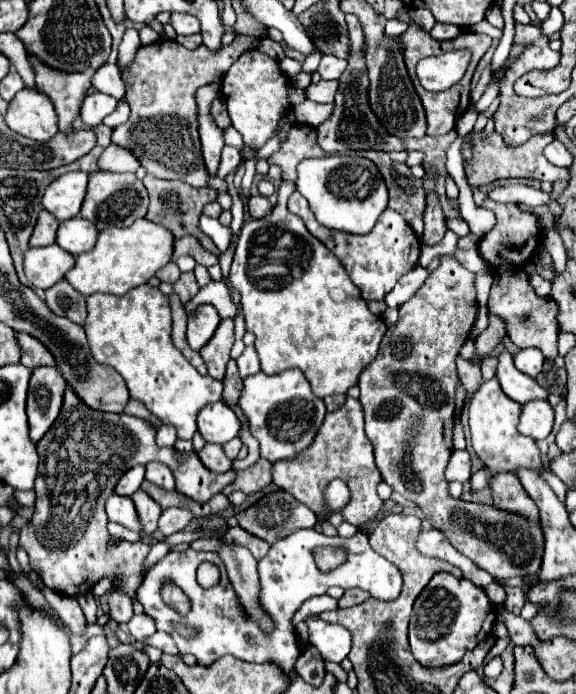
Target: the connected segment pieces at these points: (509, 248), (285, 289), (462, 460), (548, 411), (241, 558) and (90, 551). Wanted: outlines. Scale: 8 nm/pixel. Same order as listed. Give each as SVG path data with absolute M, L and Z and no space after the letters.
M488 197L483 202L482 206L484 208L488 208L488 210L492 210L496 214L496 226L480 242L480 254L482 254L482 258L492 268L500 266L500 256L510 256L512 264L522 266L532 256L532 252L538 246L538 240L534 240L538 236L538 232L540 232L536 216L530 214L530 212L520 210L516 204L496 204L496 202Z
M282 182L272 214L260 220L250 220L242 226L230 266L230 282L242 296L242 314L246 328L256 336L254 346L262 362L262 372L280 374L290 368L300 368L318 398L346 394L358 384L362 370L376 358L386 334L386 324L380 316L374 316L368 310L358 288L352 284L336 256L306 230L304 222L296 214L288 212L286 202L292 192L294 184Z
M454 450L446 468L446 480L458 480L458 482L468 482L472 472L470 472L472 464L470 464L470 454L468 450Z
M532 400L522 406L518 430L534 440L544 440L554 426L554 410L548 400Z
M224 544L218 554L226 564L228 578L232 582L240 602L248 610L248 616L254 622L258 622L258 626L264 634L272 634L274 620L260 606L260 578L258 578L258 568L256 568L254 556L244 546L236 546L236 544Z
M66 388L60 418L52 424L52 430L48 430L48 434L44 434L44 438L38 442L40 470L36 478L36 510L32 520L20 530L20 546L28 552L30 568L42 576L44 584L50 590L62 596L84 596L100 578L108 576L116 590L128 593L133 602L134 614L143 613L142 605L133 598L138 588L138 580L142 578L142 564L150 552L150 546L142 540L138 542L122 540L115 546L109 544L112 540L107 529L109 520L104 514L104 502L114 492L114 486L120 480L120 476L136 464L148 464L148 462L166 464L176 478L176 490L196 502L208 502L212 496L222 492L226 484L234 480L236 476L234 470L216 474L208 470L198 460L196 454L184 454L174 448L158 448L154 442L154 436L156 436L156 430L146 420L128 416L128 414L100 414L96 410L88 410L88 406L82 406L76 394L72 394L72 390Z

